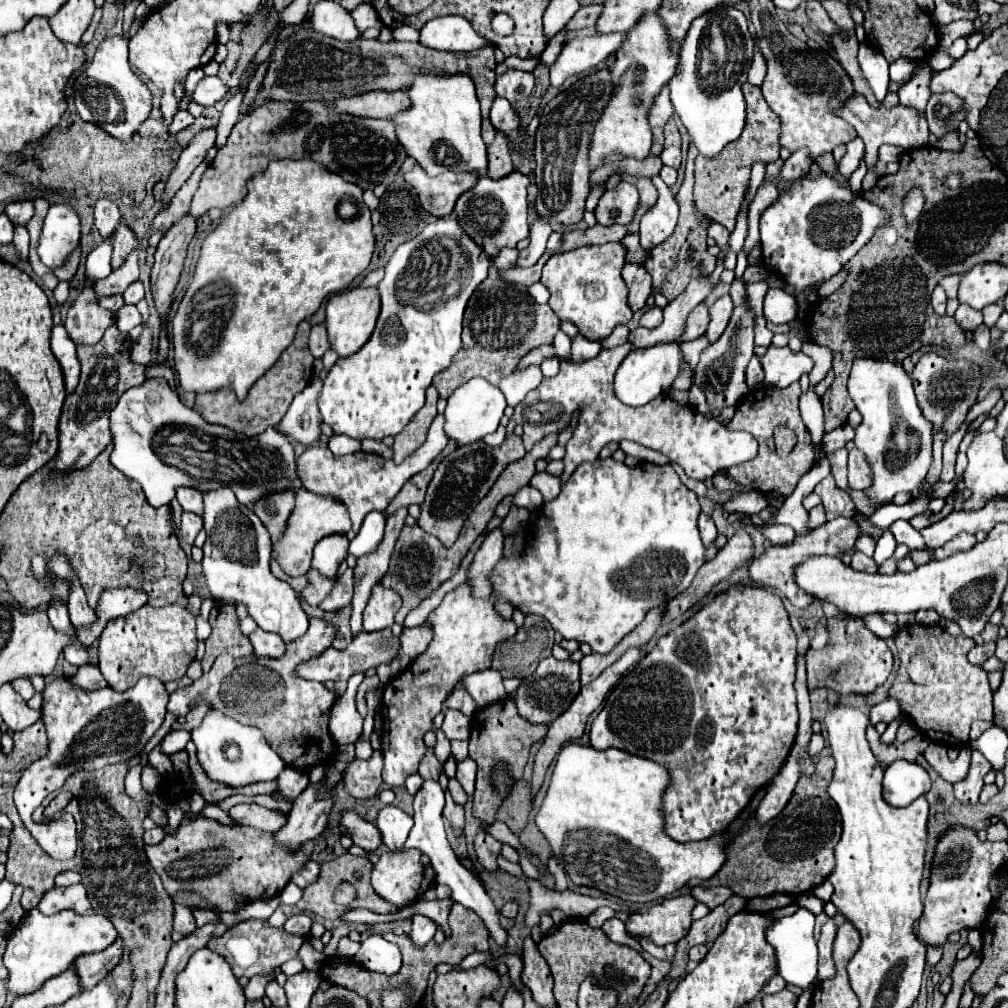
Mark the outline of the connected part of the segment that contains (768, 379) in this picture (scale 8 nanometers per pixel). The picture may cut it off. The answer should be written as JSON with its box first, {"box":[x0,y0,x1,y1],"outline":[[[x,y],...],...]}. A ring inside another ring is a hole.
{"box":[760,344,814,388],"outline":[[[774,344],[766,348],[766,354],[760,356],[760,362],[764,370],[764,386],[770,388],[786,388],[814,366],[806,354],[792,354],[788,346],[778,348]]]}

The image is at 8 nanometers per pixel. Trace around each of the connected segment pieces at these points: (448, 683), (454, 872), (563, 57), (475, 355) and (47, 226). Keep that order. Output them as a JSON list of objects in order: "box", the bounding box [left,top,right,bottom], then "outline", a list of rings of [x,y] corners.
[{"box":[382,584,516,788],"outline":[[[460,584],[448,592],[442,604],[428,616],[426,624],[434,632],[426,652],[390,680],[382,694],[382,780],[388,788],[402,786],[410,774],[418,772],[420,760],[426,754],[424,734],[432,730],[432,718],[442,710],[454,686],[472,672],[488,670],[496,644],[516,634],[514,622],[500,618],[490,600],[472,598],[468,584]]]},{"box":[400,780,508,946],"outline":[[[426,780],[426,782],[422,784],[420,792],[414,796],[414,822],[416,822],[416,824],[414,824],[414,828],[412,828],[412,832],[410,832],[406,844],[404,844],[400,852],[410,848],[422,850],[422,852],[430,858],[430,862],[432,862],[432,868],[434,868],[434,872],[436,872],[436,882],[438,882],[438,884],[446,884],[446,886],[452,890],[452,900],[456,900],[456,902],[462,904],[462,906],[472,908],[472,910],[482,918],[484,926],[486,926],[488,932],[490,932],[490,938],[492,938],[498,946],[506,946],[506,936],[508,936],[508,932],[506,932],[506,928],[500,924],[500,912],[498,912],[498,908],[494,906],[492,898],[486,894],[486,890],[484,890],[484,886],[480,884],[480,880],[478,880],[470,870],[466,870],[466,868],[458,862],[454,850],[450,848],[450,844],[448,844],[448,840],[446,840],[444,820],[442,820],[442,808],[444,808],[444,792],[442,792],[440,784],[438,784],[436,780]]]},{"box":[550,34,626,88],"outline":[[[594,34],[572,38],[564,44],[560,56],[550,66],[550,84],[554,88],[560,88],[564,80],[572,74],[580,74],[588,68],[602,64],[610,54],[614,54],[622,46],[624,38],[626,34]]]},{"box":[434,276,558,398],"outline":[[[498,276],[486,278],[470,296],[464,312],[462,330],[462,350],[454,356],[454,362],[434,376],[434,386],[440,398],[448,398],[458,386],[474,376],[486,378],[490,384],[498,384],[504,376],[516,370],[518,362],[534,348],[542,344],[552,344],[558,328],[558,316],[548,304],[536,304],[532,296],[526,294],[526,286],[510,284]]]},{"box":[38,204,80,268],"outline":[[[52,204],[38,240],[38,256],[48,268],[58,268],[80,244],[80,218],[72,206]]]}]

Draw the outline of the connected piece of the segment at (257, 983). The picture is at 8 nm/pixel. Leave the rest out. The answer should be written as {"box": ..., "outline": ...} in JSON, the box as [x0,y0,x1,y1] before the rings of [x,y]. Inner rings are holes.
{"box":[244,974,274,1000],"outline":[[[266,974],[266,976],[252,976],[248,986],[244,988],[246,996],[250,1000],[258,1000],[264,996],[264,988],[266,988],[266,982],[272,982],[274,980],[274,974]]]}

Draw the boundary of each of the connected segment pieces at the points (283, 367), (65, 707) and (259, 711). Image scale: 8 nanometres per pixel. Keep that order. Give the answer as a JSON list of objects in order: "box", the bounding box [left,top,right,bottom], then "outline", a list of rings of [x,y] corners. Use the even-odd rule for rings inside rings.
[{"box":[196,320,314,436],"outline":[[[304,320],[298,326],[294,342],[284,350],[280,360],[254,384],[250,396],[244,402],[238,402],[234,390],[216,390],[210,394],[198,394],[196,404],[202,406],[202,416],[210,424],[220,424],[226,426],[234,432],[244,432],[246,436],[256,436],[262,434],[268,426],[276,426],[282,416],[286,414],[288,406],[292,404],[294,396],[300,394],[312,380],[312,362],[314,356],[308,350],[308,334],[310,334],[310,324]]]},{"box":[14,676,168,860],"outline":[[[58,676],[44,688],[42,698],[42,722],[48,734],[48,754],[22,772],[14,790],[14,802],[24,826],[38,846],[56,860],[70,860],[76,854],[78,842],[72,814],[62,814],[58,820],[38,824],[32,820],[32,812],[50,792],[60,790],[70,774],[78,770],[98,770],[138,756],[164,722],[168,692],[154,676],[142,676],[136,686],[126,692],[114,692],[112,688],[82,690],[66,676]]]},{"box":[168,618,338,772],"outline":[[[310,618],[308,632],[286,644],[282,658],[262,658],[256,654],[230,658],[230,654],[220,654],[210,672],[194,680],[192,686],[178,688],[170,694],[168,710],[176,716],[186,716],[200,700],[208,700],[210,708],[222,710],[226,716],[246,726],[260,728],[286,766],[302,772],[314,768],[316,764],[330,764],[338,754],[338,744],[330,736],[328,722],[338,696],[334,690],[328,690],[318,682],[300,678],[296,668],[310,658],[318,658],[332,644],[336,634],[338,628],[332,622],[324,618]]]}]

